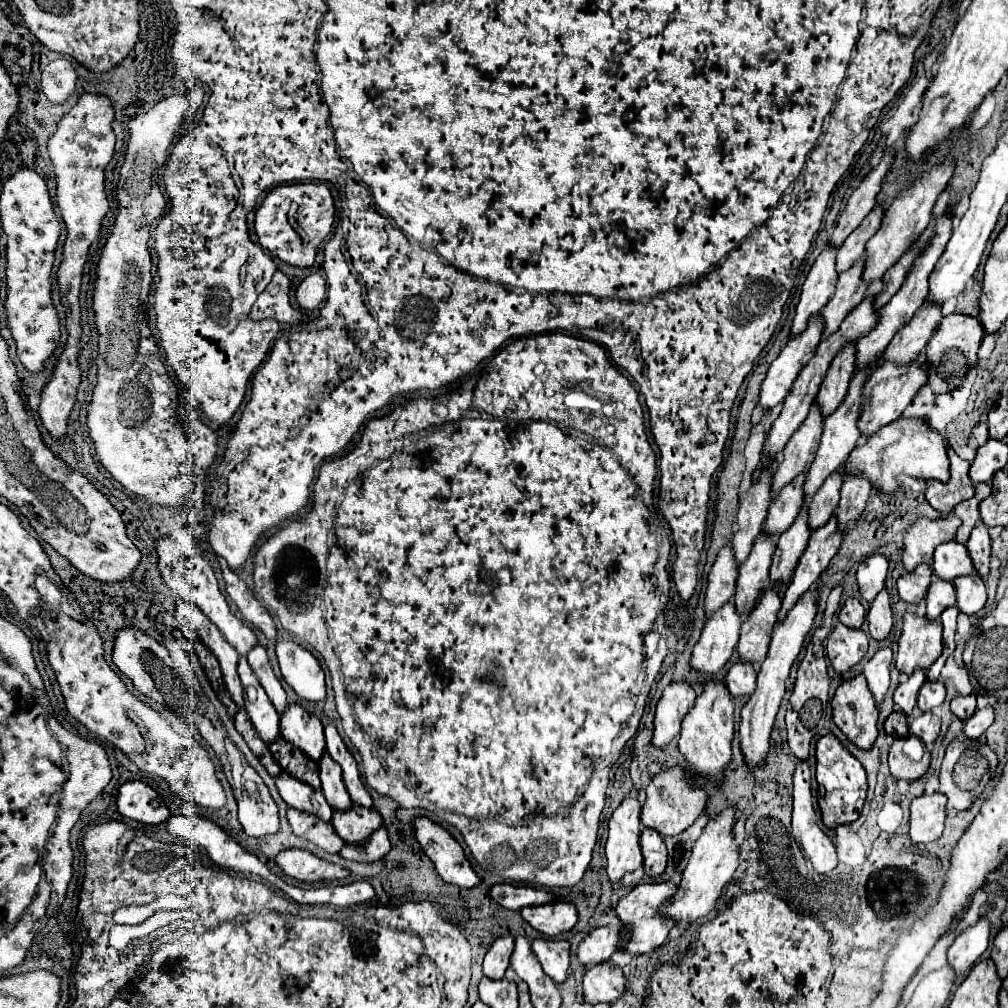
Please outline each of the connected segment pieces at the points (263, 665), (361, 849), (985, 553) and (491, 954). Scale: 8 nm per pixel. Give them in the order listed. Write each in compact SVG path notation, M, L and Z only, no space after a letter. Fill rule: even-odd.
M256 645L256 647L248 653L246 659L248 659L252 671L256 673L260 685L266 689L266 693L268 693L270 701L274 703L276 711L278 711L278 713L284 713L286 707L288 707L286 691L282 689L280 681L276 679L276 675L274 675L274 671L272 671L272 665L270 665L270 661L268 661L268 655L266 655L264 647L262 647L262 645Z
M380 827L374 833L374 837L370 837L364 845L344 845L340 855L344 859L358 861L358 863L376 863L376 861L382 861L390 853L390 849L392 847L388 841L386 827Z
M978 525L968 543L968 553L972 557L974 569L978 571L980 577L988 577L988 561L990 561L990 535L988 535L988 527L986 525Z
M498 937L484 957L484 975L490 979L502 979L508 969L512 949L514 937Z

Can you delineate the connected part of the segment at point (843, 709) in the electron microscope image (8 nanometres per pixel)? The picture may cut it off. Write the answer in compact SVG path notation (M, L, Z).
M858 675L836 689L832 699L832 719L858 747L870 749L874 745L878 737L878 707L866 685L866 677Z

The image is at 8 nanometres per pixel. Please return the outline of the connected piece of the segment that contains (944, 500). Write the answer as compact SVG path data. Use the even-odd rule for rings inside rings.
M950 449L950 481L946 485L940 481L928 481L926 499L942 515L950 515L960 501L974 497L974 485L968 477L968 469L970 463Z

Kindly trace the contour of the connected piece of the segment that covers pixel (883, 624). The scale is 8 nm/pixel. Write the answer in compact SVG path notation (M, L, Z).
M882 589L878 593L878 597L870 603L870 609L868 609L868 623L870 623L870 635L878 641L886 639L890 629L892 629L892 609L890 609L890 597L888 597L888 591Z

